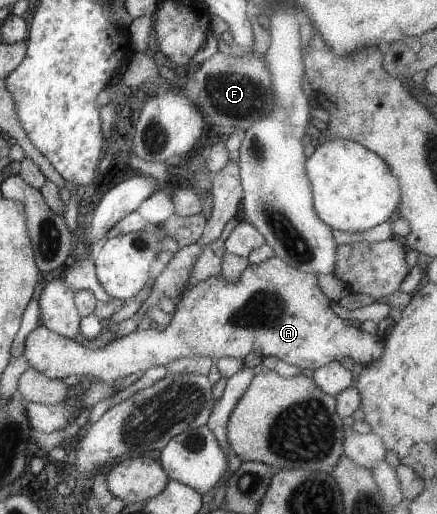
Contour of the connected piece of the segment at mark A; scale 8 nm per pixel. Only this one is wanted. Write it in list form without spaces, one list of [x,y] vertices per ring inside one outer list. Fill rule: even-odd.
[[[271,257],[258,264],[248,264],[233,282],[227,282],[222,275],[211,276],[197,282],[183,291],[175,302],[171,320],[164,330],[153,328],[135,329],[107,346],[89,350],[73,339],[65,338],[51,332],[41,324],[26,336],[23,358],[27,364],[47,378],[62,379],[71,374],[88,375],[95,379],[111,383],[117,378],[129,376],[133,372],[145,372],[151,366],[161,366],[178,358],[209,357],[213,361],[222,357],[243,358],[252,350],[259,357],[272,356],[285,364],[300,369],[315,370],[328,362],[341,360],[349,356],[357,364],[365,365],[375,362],[383,352],[382,339],[374,334],[364,332],[360,327],[353,327],[343,318],[339,318],[330,307],[330,300],[321,292],[316,275],[304,273],[287,262]]]

